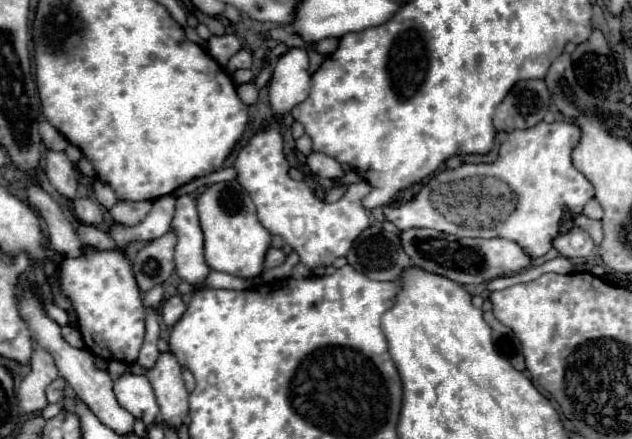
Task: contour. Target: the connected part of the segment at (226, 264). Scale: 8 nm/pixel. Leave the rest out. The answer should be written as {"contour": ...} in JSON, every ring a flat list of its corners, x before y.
{"contour":[[238,181,214,183,196,199,200,225,204,231,204,257,210,269,224,271,236,277,256,277,264,269,264,255,270,247,270,233,260,225,256,207]]}

